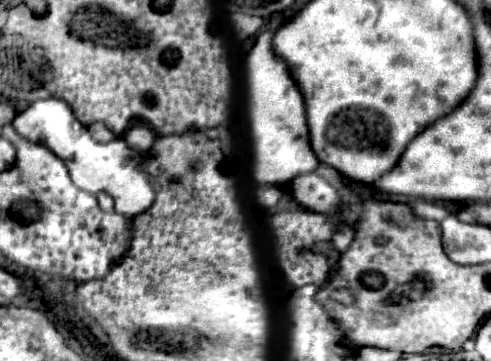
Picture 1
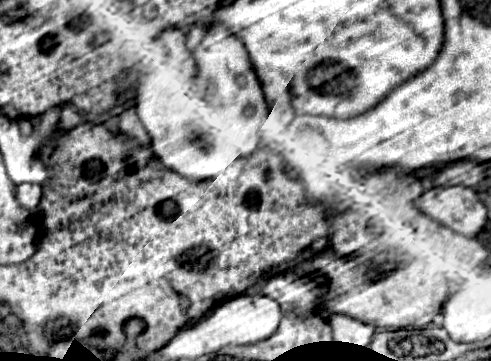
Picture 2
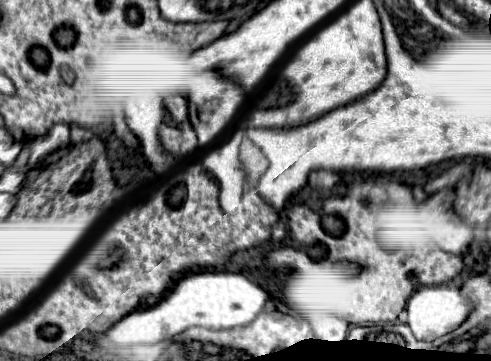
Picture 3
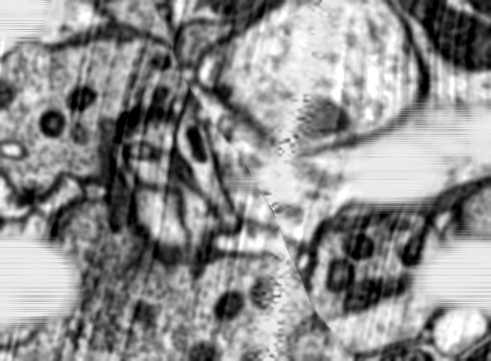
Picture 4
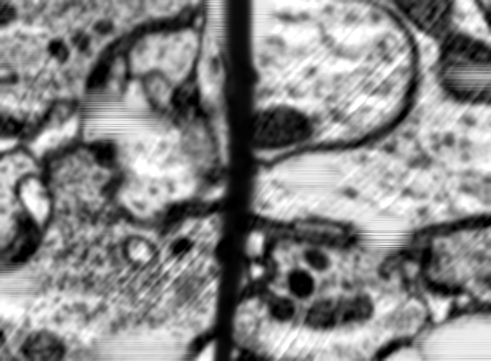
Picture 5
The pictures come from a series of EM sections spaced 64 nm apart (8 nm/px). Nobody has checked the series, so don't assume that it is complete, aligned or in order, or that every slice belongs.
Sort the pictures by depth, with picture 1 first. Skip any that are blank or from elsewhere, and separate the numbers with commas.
1, 2, 3, 4, 5

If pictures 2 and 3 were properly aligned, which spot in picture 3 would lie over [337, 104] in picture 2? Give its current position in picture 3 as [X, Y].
[276, 121]

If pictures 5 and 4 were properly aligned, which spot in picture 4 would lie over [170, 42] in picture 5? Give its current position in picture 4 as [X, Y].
[149, 119]

